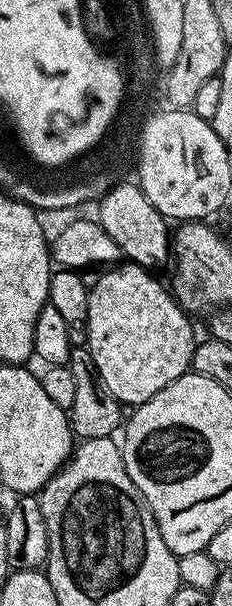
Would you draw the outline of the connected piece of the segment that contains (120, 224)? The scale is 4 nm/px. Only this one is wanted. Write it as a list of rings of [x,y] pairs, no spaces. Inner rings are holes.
[[[118,181],[101,195],[101,227],[107,236],[111,236],[111,240],[115,240],[115,244],[119,244],[122,255],[128,261],[136,262],[142,268],[154,268],[153,266],[161,266],[164,262],[166,265],[171,258],[170,223],[151,204],[140,185],[130,182]]]

